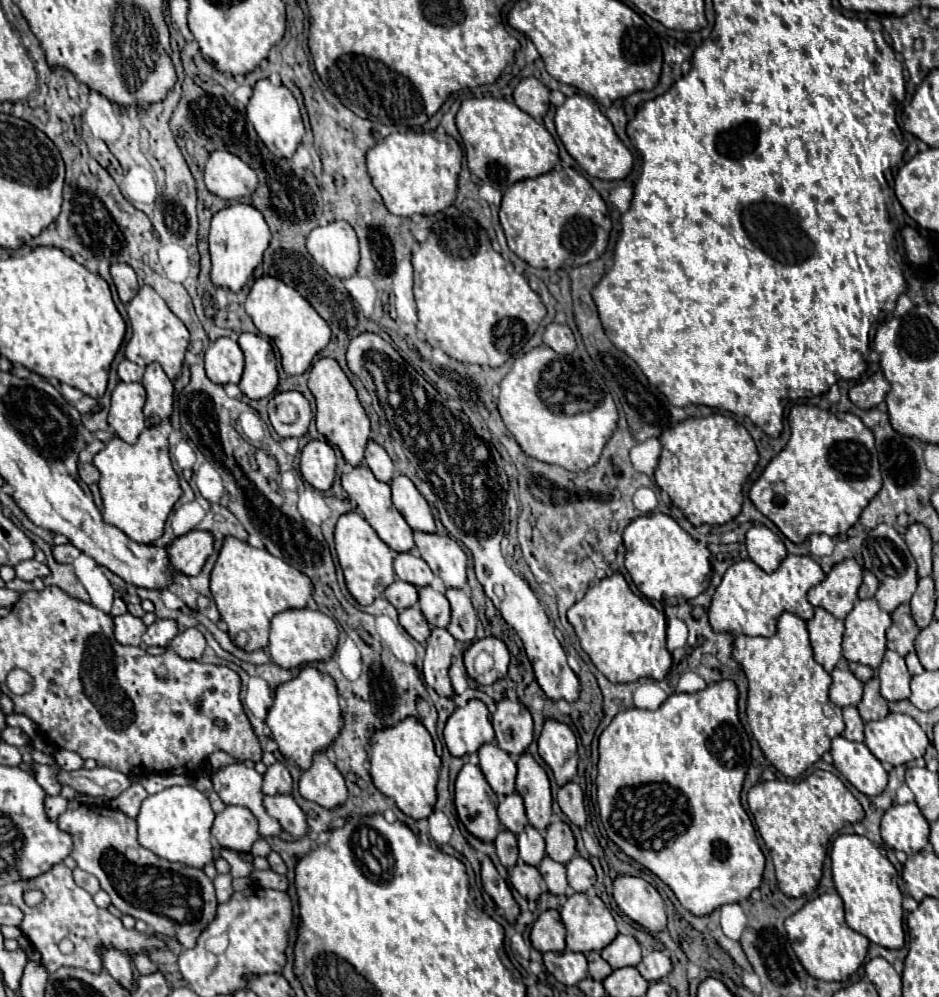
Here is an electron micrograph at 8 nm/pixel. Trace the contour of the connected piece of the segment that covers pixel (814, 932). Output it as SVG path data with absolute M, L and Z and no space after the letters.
M824 893L808 901L798 913L788 917L784 925L802 967L820 981L848 981L868 955L870 941L848 927L844 919L844 903L838 893Z

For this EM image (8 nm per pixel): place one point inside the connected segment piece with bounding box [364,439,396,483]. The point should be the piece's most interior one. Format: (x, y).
(376, 458)

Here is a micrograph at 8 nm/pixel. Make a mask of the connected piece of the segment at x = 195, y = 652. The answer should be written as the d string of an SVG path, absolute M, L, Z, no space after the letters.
M186 629L174 637L170 647L182 657L182 659L200 659L206 649L206 639L198 629Z

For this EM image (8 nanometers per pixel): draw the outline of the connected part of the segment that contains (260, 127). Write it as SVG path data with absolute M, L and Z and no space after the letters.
M270 79L256 81L254 93L252 93L252 97L246 105L246 113L248 113L250 123L256 129L258 137L262 139L262 143L276 157L292 157L300 139L304 137L304 123L302 123L302 117L300 117L298 103L296 103L294 95L290 93L290 89L286 89L284 85L274 85Z

